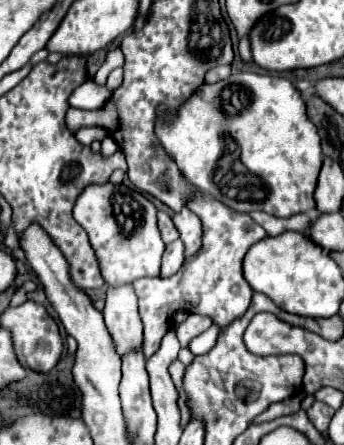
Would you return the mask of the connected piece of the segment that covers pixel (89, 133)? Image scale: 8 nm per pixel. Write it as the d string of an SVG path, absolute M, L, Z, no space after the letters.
M83 128L83 130L77 132L79 142L83 142L87 146L90 146L93 140L99 140L101 142L105 136L107 136L107 132L103 128Z

